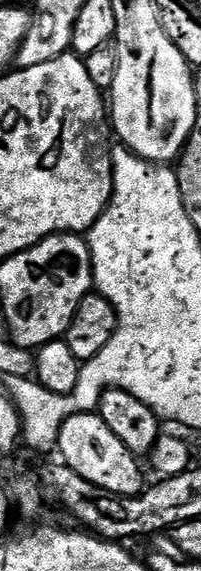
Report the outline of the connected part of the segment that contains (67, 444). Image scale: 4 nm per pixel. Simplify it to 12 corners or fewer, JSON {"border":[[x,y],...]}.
{"border":[[100,419],[62,425],[63,466],[110,493],[139,495],[141,460]]}

